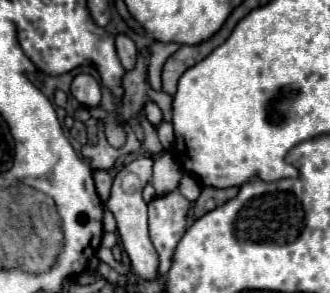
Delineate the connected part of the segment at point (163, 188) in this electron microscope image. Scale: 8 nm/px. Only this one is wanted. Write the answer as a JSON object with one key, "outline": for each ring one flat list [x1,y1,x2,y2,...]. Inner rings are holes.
{"outline":[[164,153,160,159,154,161,154,175,150,183,154,185,158,197,172,193,178,187,180,179,182,179,182,169,170,153]]}

